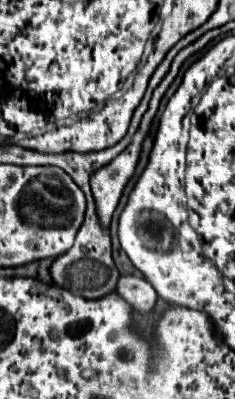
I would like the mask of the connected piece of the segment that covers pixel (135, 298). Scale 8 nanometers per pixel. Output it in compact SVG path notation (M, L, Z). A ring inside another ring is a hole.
M120 276L116 292L141 315L152 311L158 299L156 290L138 276Z

